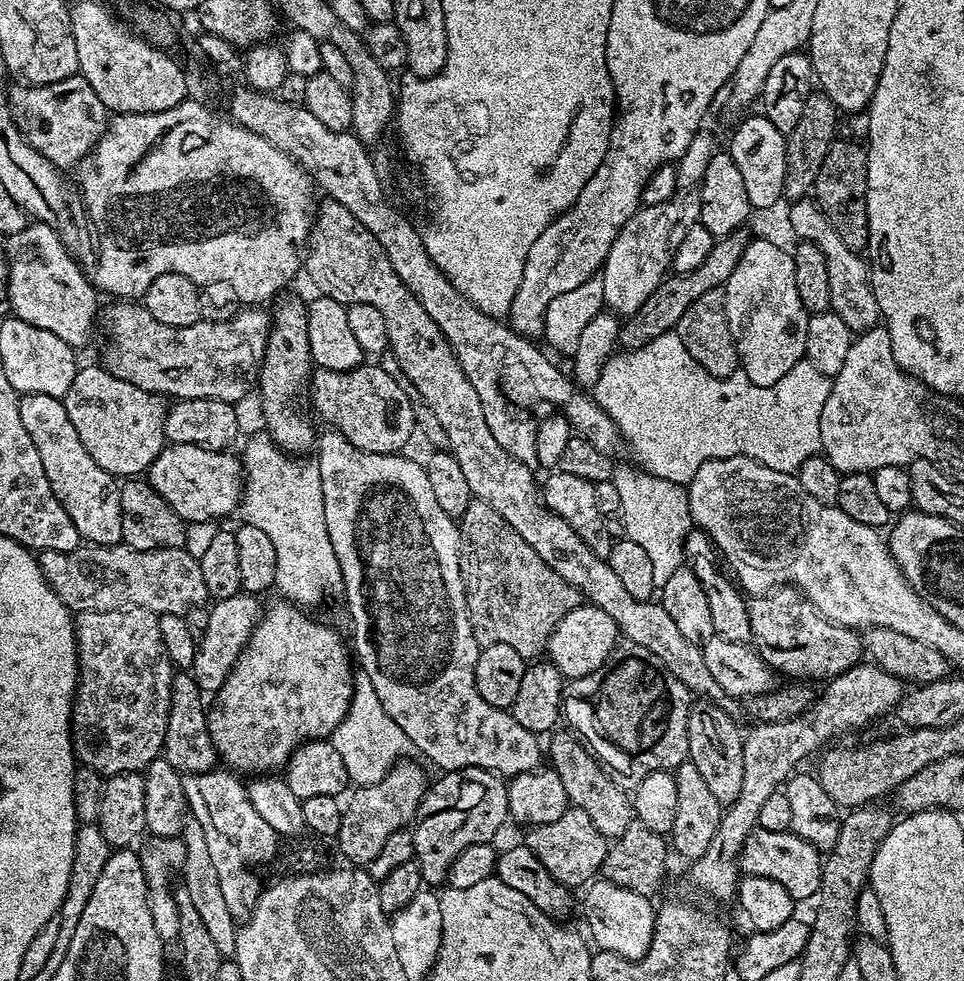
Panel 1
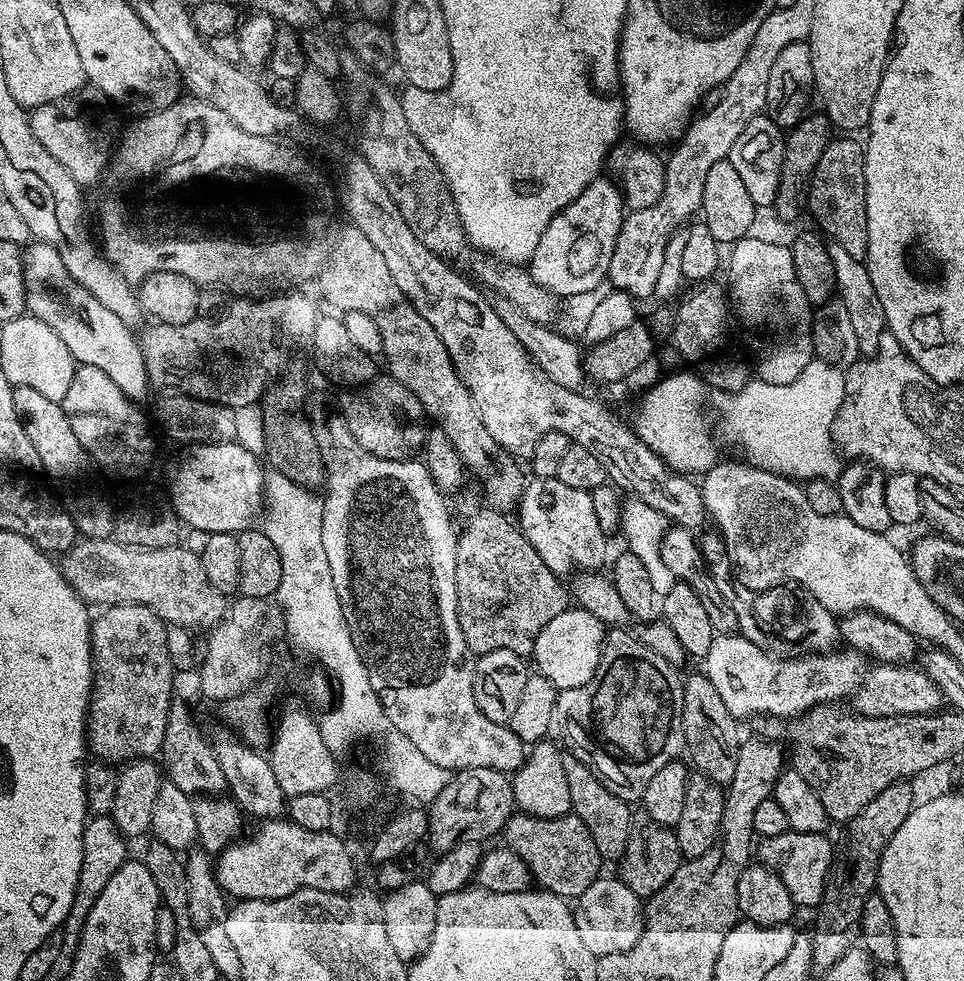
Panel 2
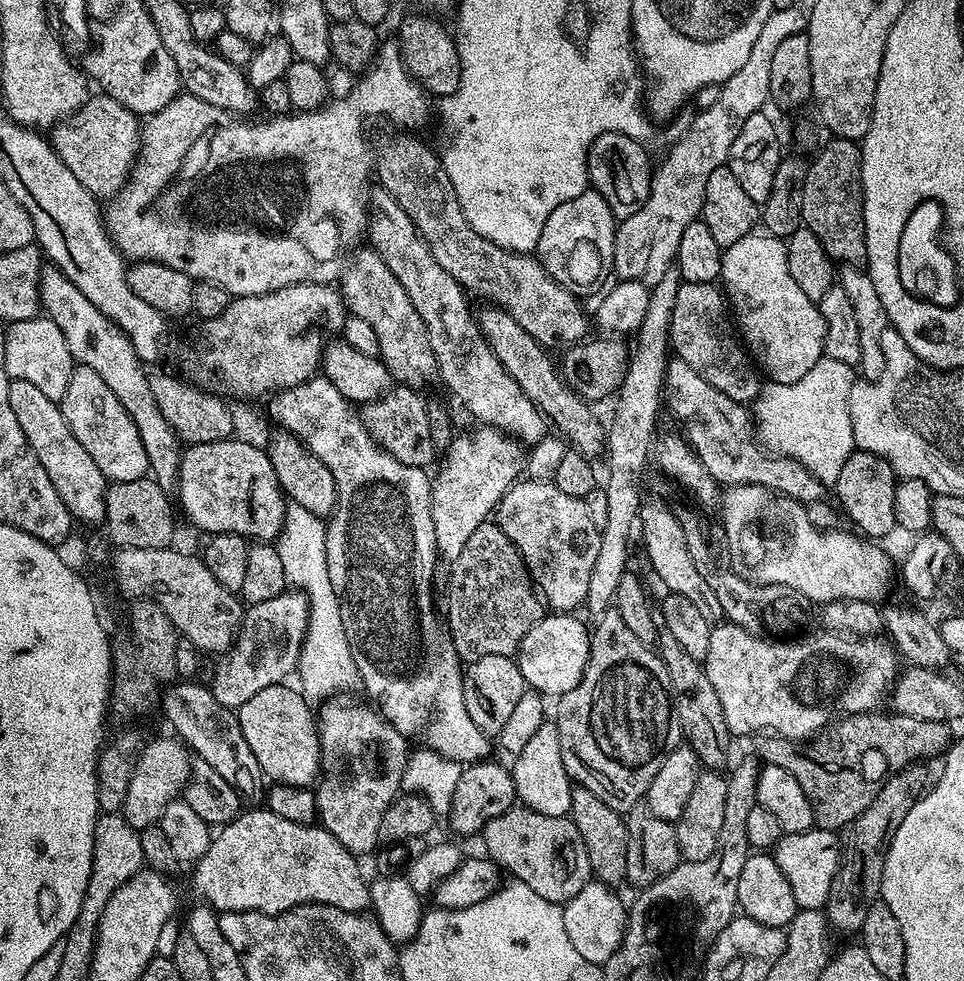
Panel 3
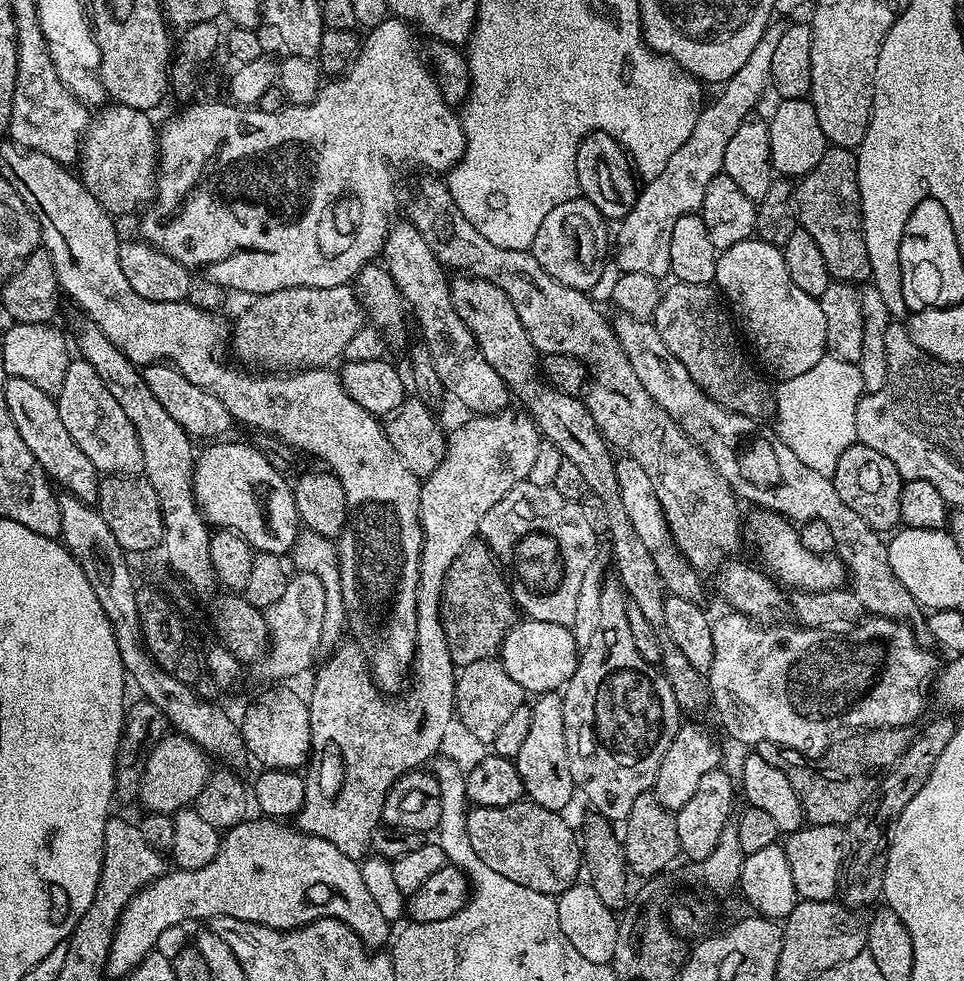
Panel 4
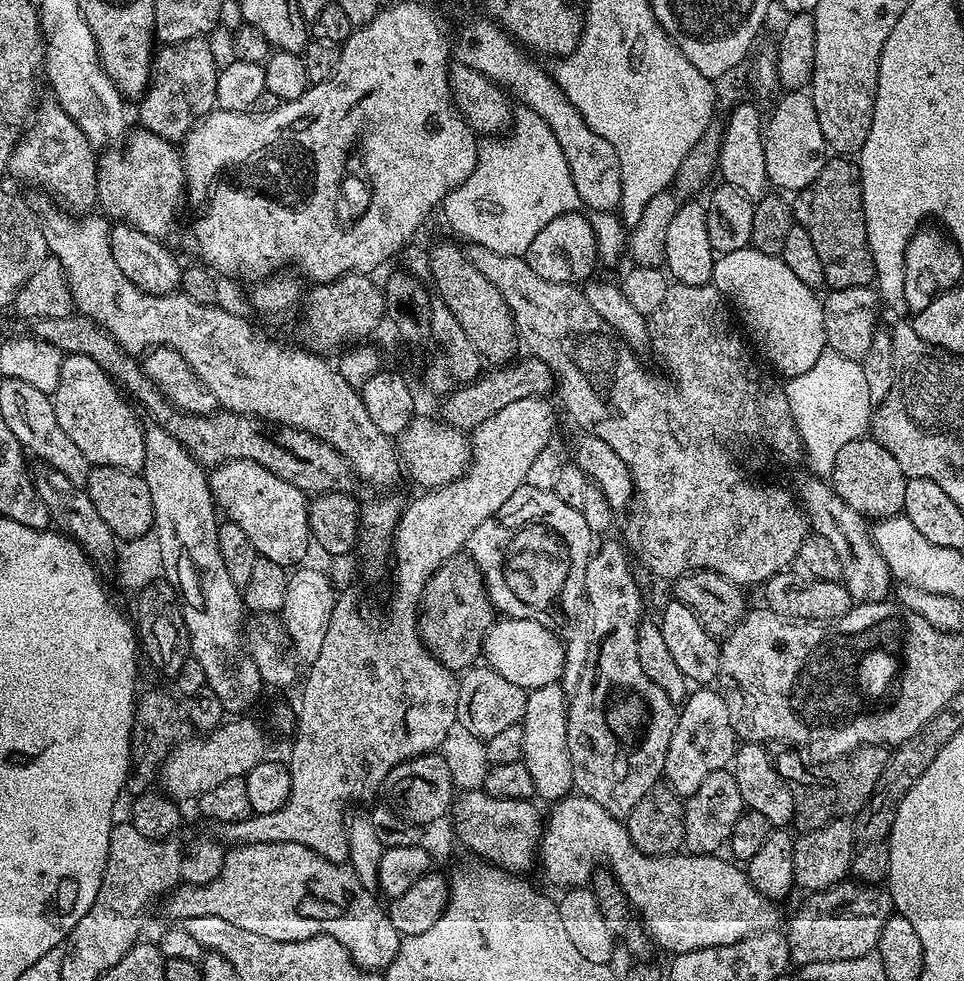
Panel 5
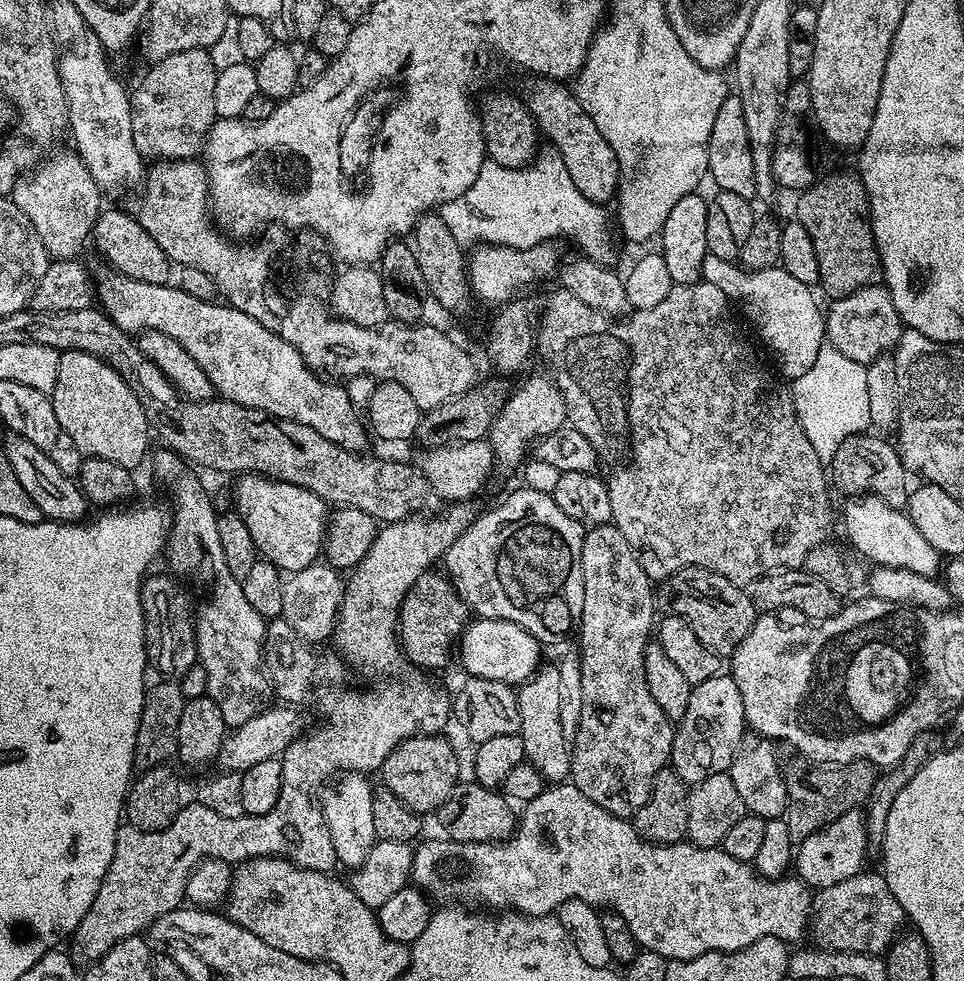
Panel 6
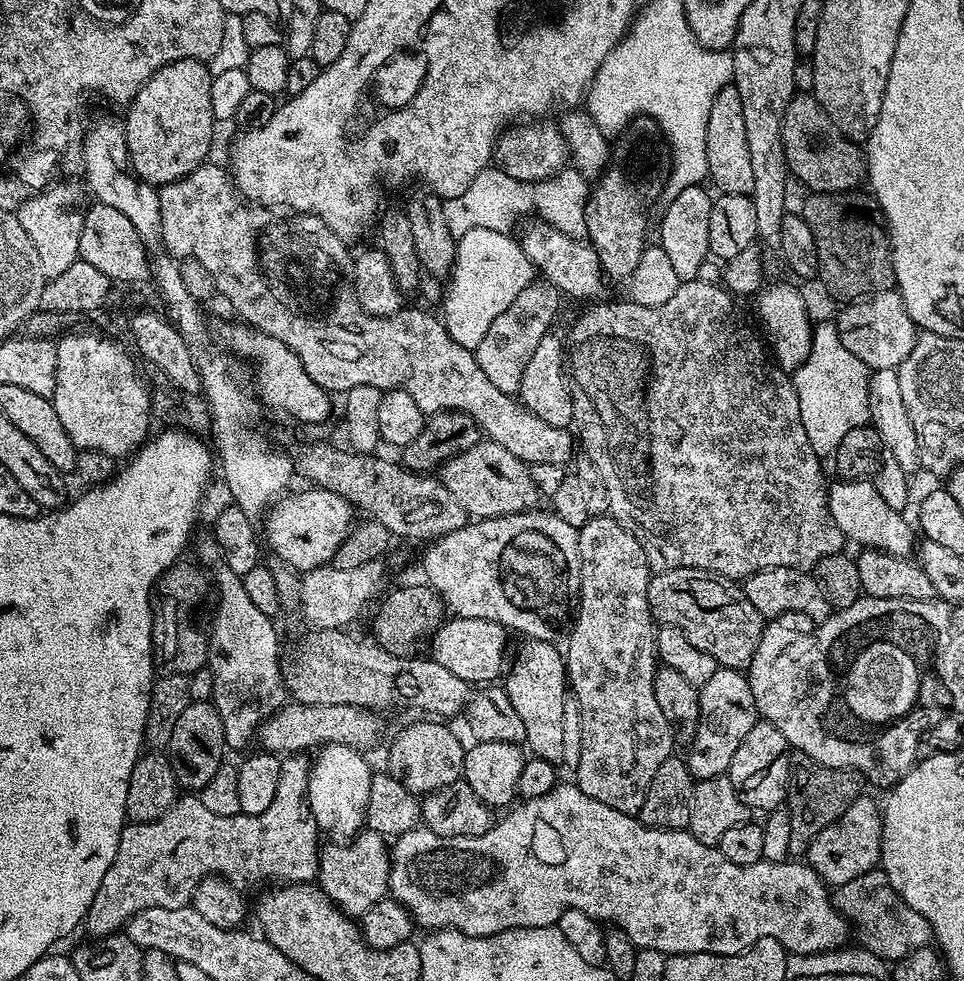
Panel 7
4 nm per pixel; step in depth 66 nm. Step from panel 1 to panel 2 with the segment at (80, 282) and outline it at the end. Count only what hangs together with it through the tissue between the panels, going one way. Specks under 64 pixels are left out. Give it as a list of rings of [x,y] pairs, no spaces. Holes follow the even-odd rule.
[[[32,242],[23,249],[23,253],[27,311],[34,318],[46,322],[46,326],[62,338],[77,365],[85,364],[102,370],[102,374],[108,375],[110,382],[114,382],[131,400],[144,402],[150,393],[146,362],[142,358],[137,335],[129,324],[122,322],[118,314],[106,310],[106,306],[102,306],[86,286],[70,276],[54,246]]]

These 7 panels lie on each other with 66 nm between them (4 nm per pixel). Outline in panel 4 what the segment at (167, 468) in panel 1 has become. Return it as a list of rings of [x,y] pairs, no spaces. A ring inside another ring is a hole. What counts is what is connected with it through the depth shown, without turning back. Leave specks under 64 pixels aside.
[[[212,442],[207,445],[208,448],[204,453],[197,455],[194,460],[194,467],[192,469],[192,489],[194,490],[194,498],[196,499],[196,507],[199,508],[200,513],[208,521],[209,525],[216,528],[229,528],[230,531],[236,532],[242,538],[246,538],[248,545],[256,552],[265,552],[266,554],[274,554],[275,556],[283,557],[285,554],[291,553],[296,537],[302,531],[300,523],[300,515],[294,506],[294,494],[292,493],[292,484],[289,481],[284,481],[284,476],[259,452],[256,448],[251,448],[248,444],[220,444],[224,442]]]

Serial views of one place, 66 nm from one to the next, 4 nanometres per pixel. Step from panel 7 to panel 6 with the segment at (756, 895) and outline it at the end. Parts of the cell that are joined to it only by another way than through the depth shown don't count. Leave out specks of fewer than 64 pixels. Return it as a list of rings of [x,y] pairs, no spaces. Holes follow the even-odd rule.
[[[556,782],[551,786],[545,787],[538,798],[527,801],[523,805],[524,813],[521,811],[518,816],[516,831],[506,840],[487,844],[486,842],[458,842],[447,838],[440,840],[428,840],[425,844],[417,843],[412,853],[412,874],[411,883],[415,887],[423,890],[437,905],[448,906],[473,906],[481,904],[484,910],[511,910],[516,914],[526,916],[550,916],[561,908],[567,900],[581,900],[593,906],[608,903],[607,907],[616,915],[626,918],[626,926],[630,926],[630,934],[634,934],[637,945],[641,949],[653,952],[664,957],[665,960],[693,960],[707,952],[733,952],[742,950],[758,938],[778,938],[785,942],[792,940],[805,939],[806,933],[810,928],[810,917],[812,914],[813,889],[809,888],[803,880],[792,874],[785,874],[779,878],[769,878],[759,875],[752,864],[743,864],[730,854],[726,854],[723,847],[699,848],[697,844],[691,842],[681,842],[678,844],[652,844],[649,840],[643,840],[634,827],[631,819],[623,816],[615,816],[602,806],[590,802],[582,790],[578,790],[576,785],[571,782]]]

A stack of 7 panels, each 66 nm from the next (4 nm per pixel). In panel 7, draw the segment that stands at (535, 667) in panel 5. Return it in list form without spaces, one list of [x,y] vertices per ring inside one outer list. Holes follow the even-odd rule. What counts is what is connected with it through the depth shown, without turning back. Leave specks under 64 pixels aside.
[[[457,616],[455,618],[448,618],[445,619],[444,623],[441,624],[440,627],[437,628],[436,631],[433,632],[430,637],[430,645],[432,644],[432,652],[430,652],[430,656],[431,659],[436,660],[442,666],[446,666],[447,668],[449,668],[453,674],[458,674],[458,678],[462,678],[464,681],[468,683],[468,685],[484,686],[487,685],[489,682],[499,681],[501,679],[502,673],[505,671],[506,656],[504,660],[504,650],[508,646],[508,636],[510,637],[509,629],[503,628],[503,626],[501,626],[501,624],[499,624],[498,622],[490,622],[486,618],[462,618],[461,616]]]

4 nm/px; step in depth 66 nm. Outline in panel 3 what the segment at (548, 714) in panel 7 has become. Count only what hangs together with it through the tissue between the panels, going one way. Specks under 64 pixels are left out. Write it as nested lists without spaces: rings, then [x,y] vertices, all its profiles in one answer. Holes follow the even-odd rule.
[[[546,722],[538,726],[538,731],[526,742],[525,748],[515,753],[513,764],[510,764],[514,790],[517,801],[523,807],[538,814],[551,816],[568,816],[572,811],[572,790],[574,781],[562,762],[562,742],[555,722]]]

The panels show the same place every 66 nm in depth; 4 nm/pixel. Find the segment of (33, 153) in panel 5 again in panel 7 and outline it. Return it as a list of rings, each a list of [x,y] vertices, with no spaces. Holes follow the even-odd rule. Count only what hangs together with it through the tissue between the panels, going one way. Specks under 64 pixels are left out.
[[[72,182],[53,183],[47,190],[31,196],[25,204],[15,209],[18,222],[22,222],[22,230],[26,230],[26,234],[30,234],[30,242],[34,242],[34,251],[38,253],[42,274],[46,278],[63,274],[69,266],[74,266],[74,262],[80,259],[78,242],[82,239],[86,188],[83,183],[68,183]]]

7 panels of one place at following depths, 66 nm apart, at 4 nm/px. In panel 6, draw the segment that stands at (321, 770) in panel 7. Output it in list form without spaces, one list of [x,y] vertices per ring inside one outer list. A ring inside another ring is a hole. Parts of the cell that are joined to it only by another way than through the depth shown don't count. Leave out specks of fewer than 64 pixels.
[[[359,772],[343,773],[339,778],[333,779],[318,797],[324,821],[330,830],[330,840],[334,842],[336,859],[341,865],[346,864],[350,870],[364,865],[366,854],[370,854],[378,839],[374,830],[374,787],[368,780],[371,779]]]

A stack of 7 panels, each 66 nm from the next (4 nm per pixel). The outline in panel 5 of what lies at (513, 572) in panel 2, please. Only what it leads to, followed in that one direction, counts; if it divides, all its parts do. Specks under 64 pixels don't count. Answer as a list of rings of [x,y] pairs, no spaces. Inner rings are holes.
[[[467,555],[453,556],[424,583],[418,605],[418,632],[428,651],[451,672],[459,674],[477,663],[484,635],[493,623],[494,609],[482,587],[482,577]]]

